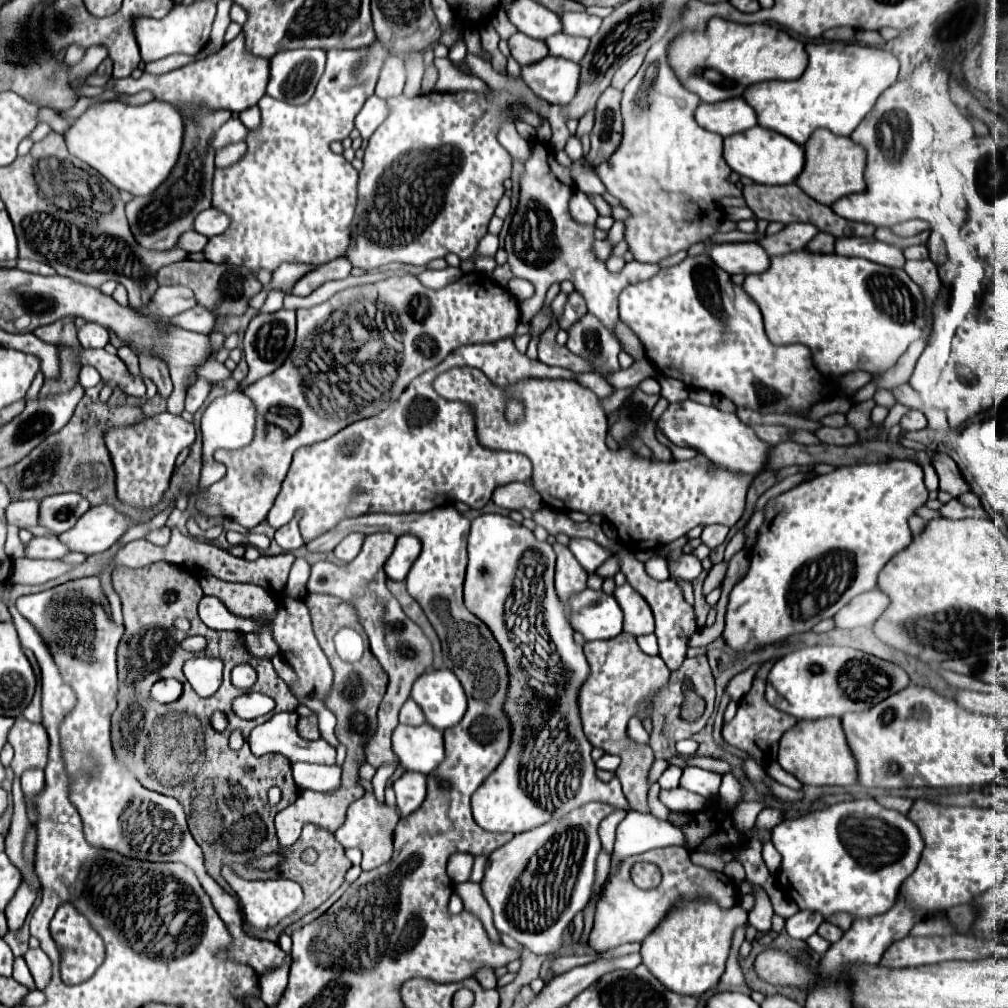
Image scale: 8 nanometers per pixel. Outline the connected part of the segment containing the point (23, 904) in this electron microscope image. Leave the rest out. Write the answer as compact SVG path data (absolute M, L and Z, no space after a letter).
M23 881L21 887L17 889L13 901L11 901L9 907L5 909L5 917L7 917L7 927L9 927L9 931L21 929L21 925L23 925L23 921L25 921L29 909L31 909L35 897L37 897L35 891L29 887L27 881Z

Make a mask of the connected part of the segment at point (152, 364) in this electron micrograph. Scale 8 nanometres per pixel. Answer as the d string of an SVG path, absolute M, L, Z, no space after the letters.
M139 353L139 365L141 365L141 375L149 377L157 389L159 395L163 395L165 399L171 393L171 379L169 379L169 367L165 365L165 361L161 361L159 357L153 357L151 353Z

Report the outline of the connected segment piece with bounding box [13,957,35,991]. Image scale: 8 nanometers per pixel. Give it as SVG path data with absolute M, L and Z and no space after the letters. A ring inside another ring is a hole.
M17 957L17 959L15 959L15 969L13 969L13 979L15 979L17 983L25 985L25 987L27 987L29 991L33 991L33 989L35 989L33 977L31 977L31 973L29 973L29 967L27 967L27 963L25 963L25 959L23 959L23 957Z

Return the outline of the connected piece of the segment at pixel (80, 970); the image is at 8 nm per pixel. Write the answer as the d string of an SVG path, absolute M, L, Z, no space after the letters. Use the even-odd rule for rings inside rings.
M71 903L61 905L57 909L57 913L55 913L55 917L51 919L51 937L55 939L55 943L63 951L61 977L63 977L63 981L67 985L77 985L77 983L87 981L97 971L97 967L103 963L103 959L105 959L105 945L103 945L101 937L89 925L87 917L77 913L77 909Z

